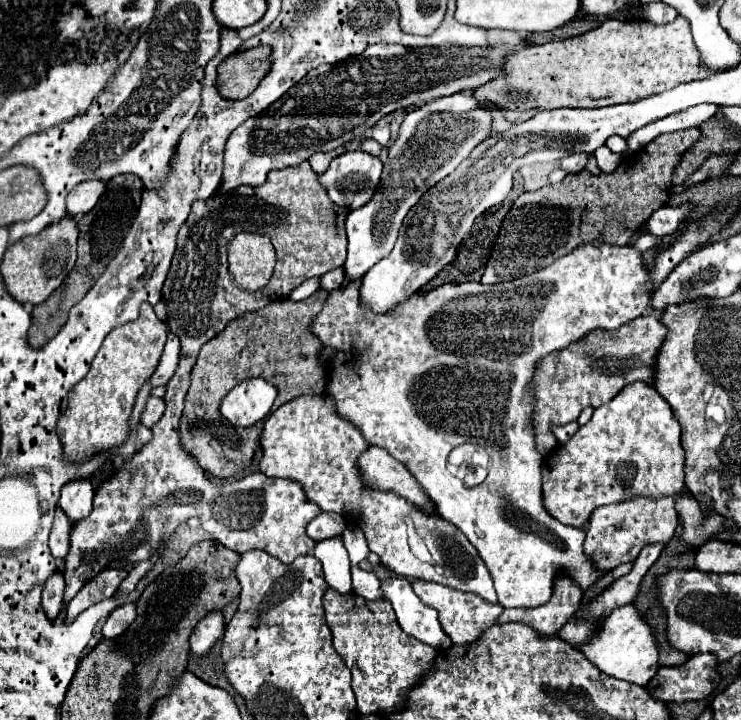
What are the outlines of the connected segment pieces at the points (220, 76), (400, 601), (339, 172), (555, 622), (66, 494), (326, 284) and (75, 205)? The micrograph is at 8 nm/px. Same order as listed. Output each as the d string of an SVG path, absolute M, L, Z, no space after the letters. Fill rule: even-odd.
M259 45L223 59L217 67L217 91L223 93L225 99L245 99L267 75L269 55L271 49Z
M389 577L381 581L381 591L389 599L389 585L391 585L391 601L393 609L397 613L397 621L401 629L419 639L421 643L427 643L439 651L445 651L451 647L451 639L447 639L447 633L441 629L441 623L437 619L437 611L427 607L411 589L409 581L403 577Z
M349 151L335 157L325 173L319 173L319 183L327 189L333 203L349 209L365 205L379 185L381 161L365 151Z
M559 577L555 581L555 591L553 591L553 597L549 603L541 605L541 607L533 607L533 609L505 609L501 613L501 617L497 619L497 625L503 625L503 623L523 623L527 627L531 627L533 631L537 631L539 637L553 637L561 631L561 627L567 623L567 619L571 619L579 607L581 607L581 589L577 585L573 585L573 581L569 577Z
M73 479L71 483L65 483L65 487L61 489L59 507L75 523L91 513L93 493L95 493L95 489L93 489L89 479L79 479L79 481Z
M337 267L335 271L329 271L327 275L323 275L319 279L319 289L325 289L325 291L333 291L337 287L341 287L345 283L345 273L343 273L343 267Z
M97 179L87 181L87 183L79 183L79 185L67 195L69 217L79 219L79 217L83 217L85 213L89 213L89 211L97 205L103 189L105 189L103 181L97 181Z

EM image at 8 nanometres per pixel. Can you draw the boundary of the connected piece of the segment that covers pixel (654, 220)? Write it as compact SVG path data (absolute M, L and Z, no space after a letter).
M681 205L681 207L661 207L657 209L645 223L645 229L649 235L669 235L675 233L681 225L681 221L689 221L691 205Z

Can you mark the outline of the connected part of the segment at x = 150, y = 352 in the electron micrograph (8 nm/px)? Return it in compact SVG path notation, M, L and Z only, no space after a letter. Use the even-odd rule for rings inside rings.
M143 303L139 319L115 327L107 333L97 351L89 373L71 391L65 413L59 417L57 431L71 461L85 461L87 457L121 445L129 433L129 413L141 385L155 371L167 339L167 325L161 321L149 303Z

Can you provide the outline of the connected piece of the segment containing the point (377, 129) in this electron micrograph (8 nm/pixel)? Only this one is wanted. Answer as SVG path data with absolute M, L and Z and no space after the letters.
M375 125L375 127L371 129L371 137L373 137L375 141L379 141L379 145L385 149L387 143L389 143L389 127L387 127L387 125Z

